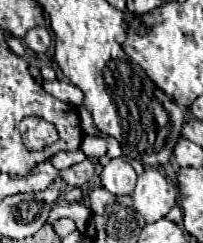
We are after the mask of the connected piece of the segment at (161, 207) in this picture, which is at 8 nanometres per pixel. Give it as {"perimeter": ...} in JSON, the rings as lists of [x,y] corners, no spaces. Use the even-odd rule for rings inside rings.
{"perimeter":[[[145,166],[143,174],[137,176],[137,186],[131,196],[135,200],[135,210],[143,214],[145,222],[155,222],[175,204],[177,188],[173,184],[171,190],[171,182],[157,168]]]}

